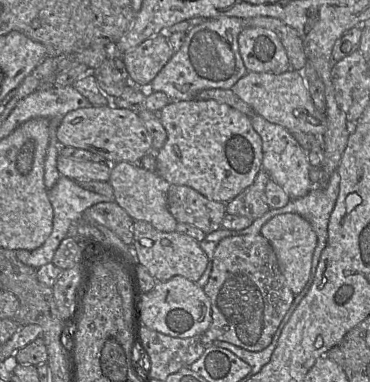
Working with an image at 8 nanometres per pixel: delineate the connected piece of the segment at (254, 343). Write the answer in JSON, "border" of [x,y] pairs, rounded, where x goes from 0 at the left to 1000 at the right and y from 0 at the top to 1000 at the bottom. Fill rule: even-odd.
{"border":[[[703,610],[608,620],[589,634],[573,678],[573,707],[549,762],[570,796],[570,848],[538,882],[541,893],[551,903],[584,890],[608,893],[681,921],[700,921],[730,903],[797,777],[770,741],[735,644]]]}

